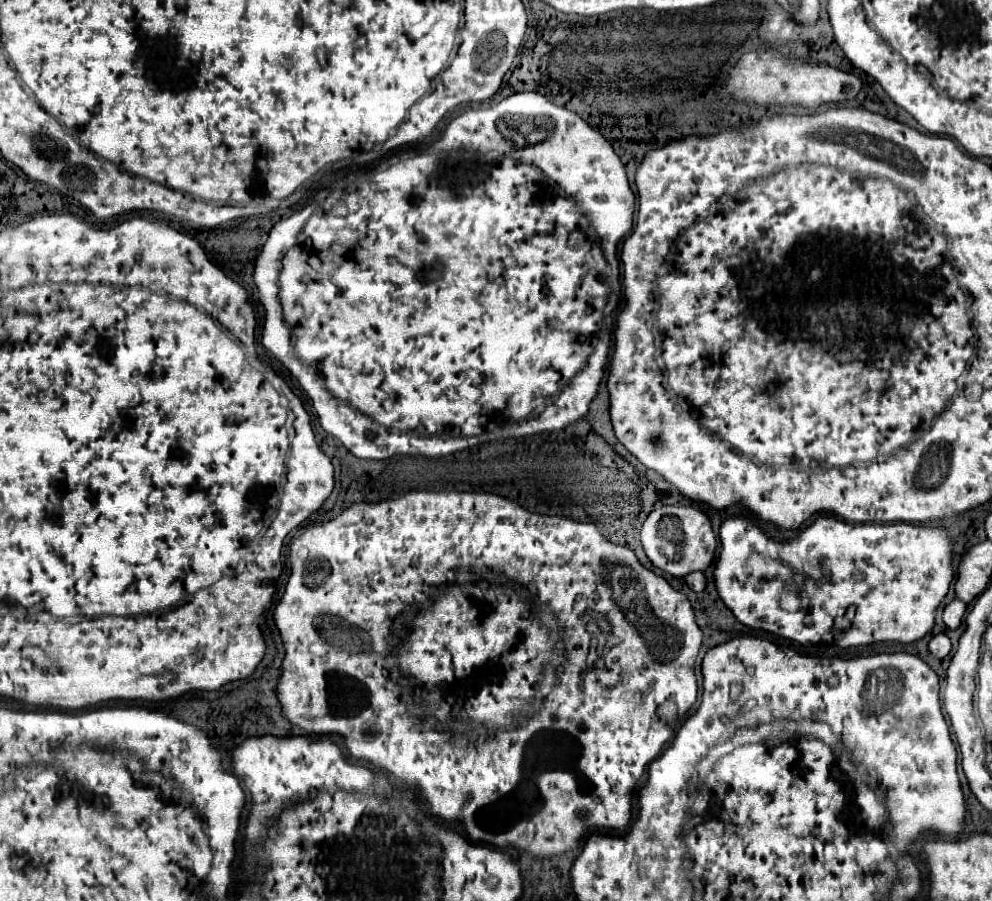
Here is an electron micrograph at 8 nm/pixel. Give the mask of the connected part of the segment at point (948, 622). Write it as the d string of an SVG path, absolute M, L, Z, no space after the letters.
M951 600L945 610L943 610L943 622L947 628L959 628L961 626L961 620L963 620L963 614L967 610L967 604L961 602L961 600Z

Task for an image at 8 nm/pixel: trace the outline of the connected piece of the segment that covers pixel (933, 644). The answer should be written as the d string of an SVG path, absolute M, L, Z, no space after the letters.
M941 632L941 634L935 634L929 642L929 652L935 656L935 658L945 658L949 652L951 652L951 642L949 638Z

